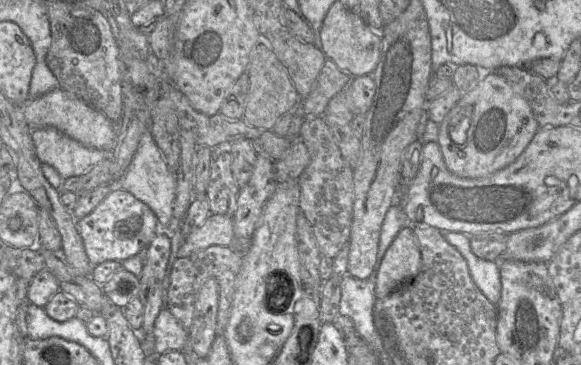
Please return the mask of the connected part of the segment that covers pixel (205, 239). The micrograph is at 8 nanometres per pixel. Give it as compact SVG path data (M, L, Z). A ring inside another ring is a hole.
M210 214L202 226L183 238L177 257L185 258L194 252L215 245L234 246L240 249L234 235L232 217Z

